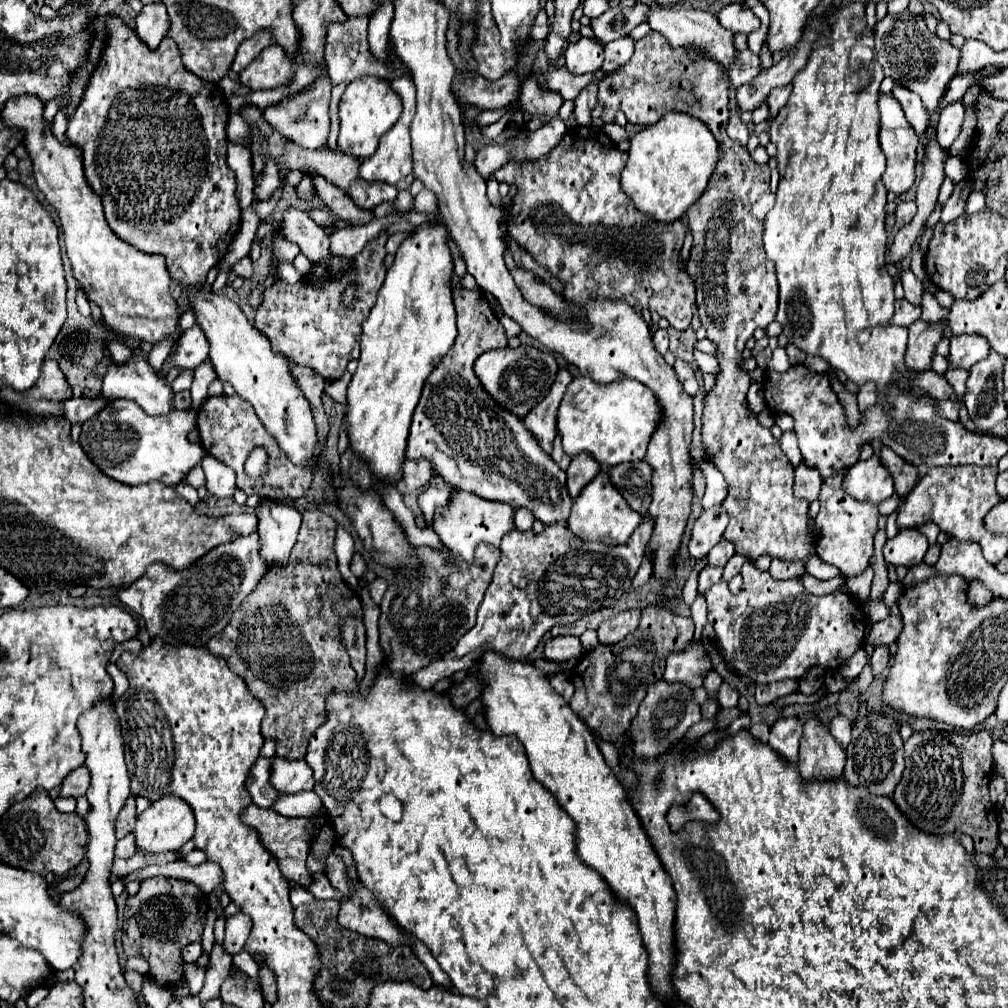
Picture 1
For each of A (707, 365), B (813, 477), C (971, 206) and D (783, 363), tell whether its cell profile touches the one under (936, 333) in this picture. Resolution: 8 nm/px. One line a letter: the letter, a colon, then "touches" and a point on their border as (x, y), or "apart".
A: apart
B: apart
C: apart
D: apart

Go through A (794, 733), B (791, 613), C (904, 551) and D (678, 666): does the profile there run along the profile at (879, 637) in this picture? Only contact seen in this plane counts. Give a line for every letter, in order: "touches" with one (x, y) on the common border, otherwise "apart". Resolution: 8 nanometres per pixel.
A: apart
B: touches (863, 632)
C: apart
D: apart

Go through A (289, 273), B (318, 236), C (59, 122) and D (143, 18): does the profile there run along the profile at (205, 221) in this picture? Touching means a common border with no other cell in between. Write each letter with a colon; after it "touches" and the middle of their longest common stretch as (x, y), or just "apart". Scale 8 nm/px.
A: apart
B: apart
C: touches (66, 129)
D: touches (146, 43)

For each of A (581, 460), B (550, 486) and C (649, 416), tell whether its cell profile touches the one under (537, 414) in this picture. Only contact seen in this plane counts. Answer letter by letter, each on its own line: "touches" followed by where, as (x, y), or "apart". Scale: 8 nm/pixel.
A: apart
B: touches (534, 438)
C: touches (559, 404)

